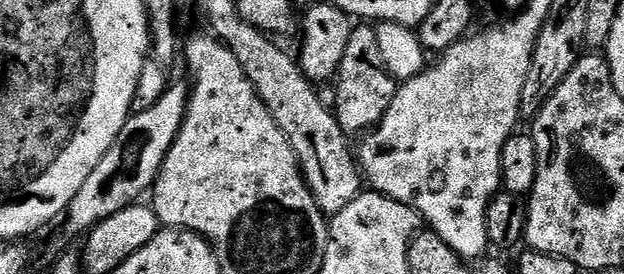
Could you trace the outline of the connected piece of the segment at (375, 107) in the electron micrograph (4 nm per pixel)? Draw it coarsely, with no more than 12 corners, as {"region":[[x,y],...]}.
{"region":[[370,26],[350,33],[336,119],[377,128],[400,87]]}

